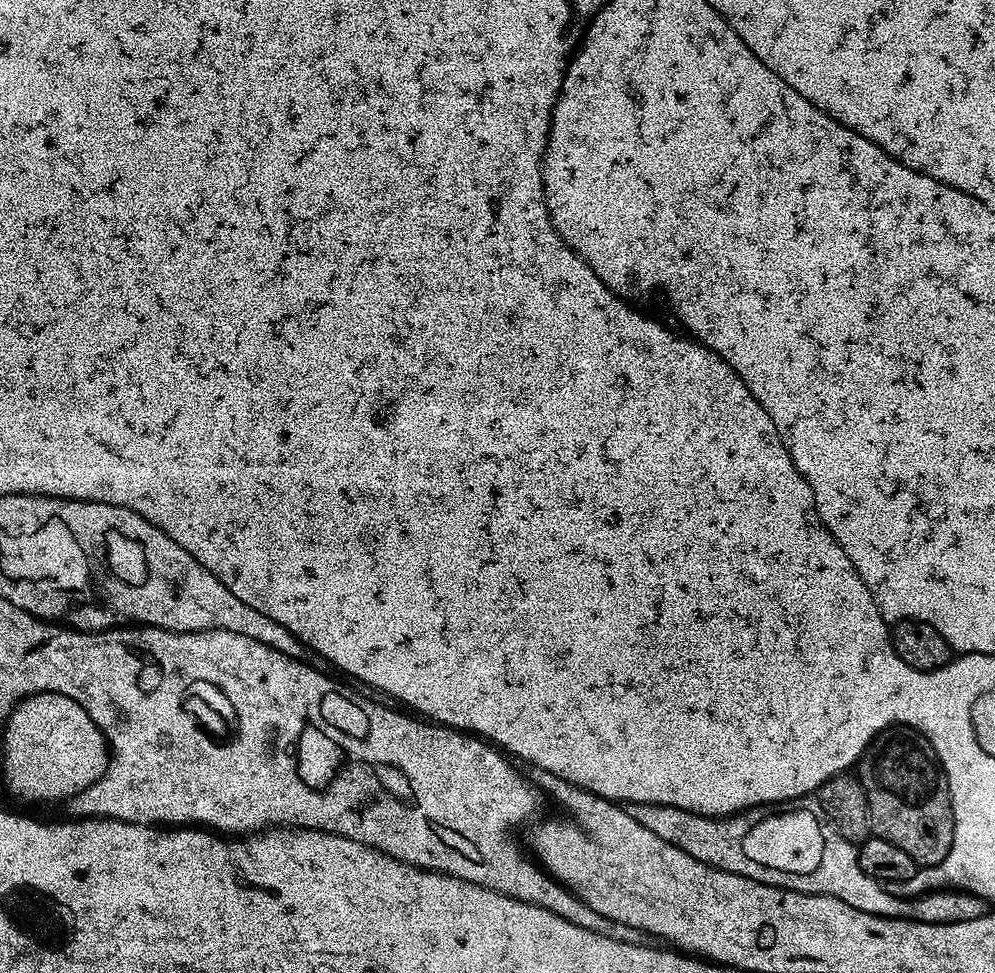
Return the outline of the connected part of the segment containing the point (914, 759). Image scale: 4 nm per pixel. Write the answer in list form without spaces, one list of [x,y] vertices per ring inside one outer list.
[[[893,726],[880,732],[868,745],[868,751],[858,761],[858,779],[868,799],[869,826],[871,835],[898,846],[920,868],[932,868],[941,864],[950,854],[954,838],[954,818],[952,817],[952,795],[948,793],[948,780],[944,769],[936,759],[936,751],[930,742],[915,728]]]

